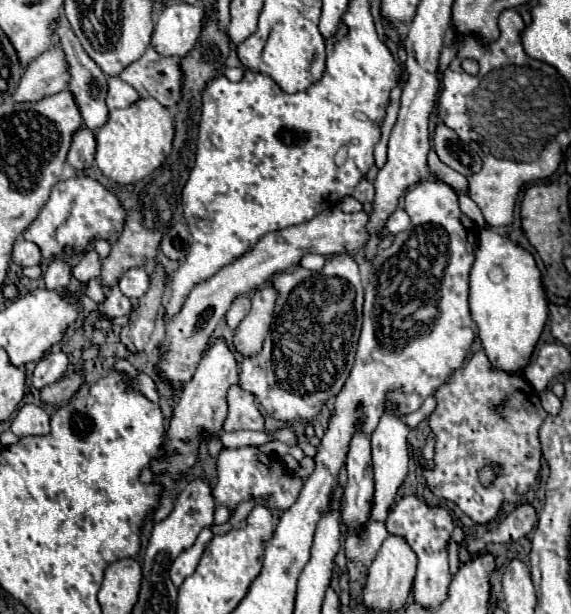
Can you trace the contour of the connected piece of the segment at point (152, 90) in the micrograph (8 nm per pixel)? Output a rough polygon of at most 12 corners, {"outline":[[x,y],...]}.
{"outline":[[149,45],[121,79],[173,109],[183,87],[181,57]]}

